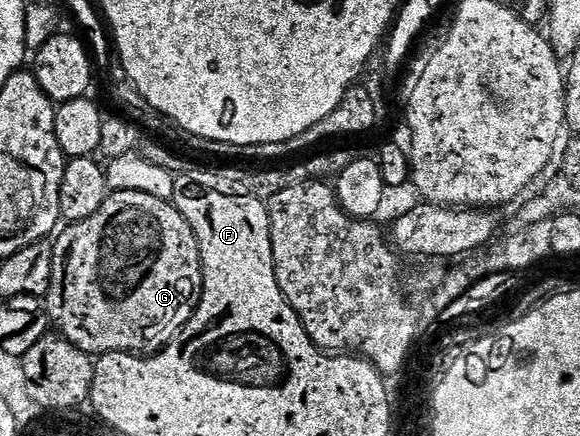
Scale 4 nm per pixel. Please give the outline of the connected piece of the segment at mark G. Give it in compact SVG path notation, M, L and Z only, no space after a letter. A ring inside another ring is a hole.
M113 191L106 196L105 202L90 218L83 219L77 224L70 224L66 229L66 233L58 241L55 241L58 250L68 249L65 253L67 257L65 275L61 277L59 273L54 274L47 294L47 302L49 301L49 307L47 303L47 314L55 329L57 327L56 332L66 341L90 355L100 355L102 353L141 355L146 351L157 351L168 345L169 340L177 336L178 331L191 319L193 307L201 287L201 252L197 246L195 235L191 231L187 219L183 219L181 212L169 201L159 199L155 195L147 195L139 191Z

